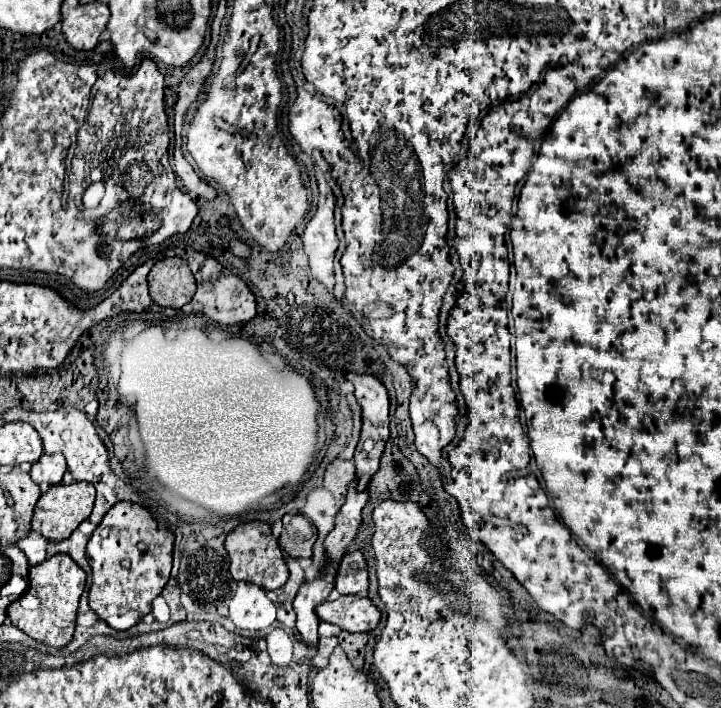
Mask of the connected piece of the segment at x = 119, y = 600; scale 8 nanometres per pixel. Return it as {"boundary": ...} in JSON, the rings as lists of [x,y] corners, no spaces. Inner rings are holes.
{"boundary":[[[118,502],[114,504],[100,526],[94,530],[86,556],[92,566],[90,608],[114,630],[128,630],[150,612],[152,600],[162,592],[172,568],[172,544],[174,534],[162,532],[150,512],[138,504]],[[110,526],[108,538],[100,538],[100,530]],[[136,544],[142,544],[140,550]]]}

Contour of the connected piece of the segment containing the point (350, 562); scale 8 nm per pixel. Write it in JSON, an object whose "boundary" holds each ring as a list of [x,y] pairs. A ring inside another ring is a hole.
{"boundary":[[[358,550],[340,560],[334,582],[340,594],[362,594],[368,590],[366,562]]]}

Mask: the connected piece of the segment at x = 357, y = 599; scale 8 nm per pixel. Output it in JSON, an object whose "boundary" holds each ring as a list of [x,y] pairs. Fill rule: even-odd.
{"boundary":[[[340,596],[338,600],[328,600],[316,608],[320,620],[340,626],[346,632],[368,632],[380,622],[380,610],[370,598],[362,596]]]}

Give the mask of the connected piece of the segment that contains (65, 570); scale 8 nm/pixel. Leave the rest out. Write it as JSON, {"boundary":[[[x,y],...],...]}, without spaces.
{"boundary":[[[58,554],[58,556],[50,556],[38,566],[30,566],[28,581],[30,587],[26,593],[26,596],[30,594],[28,604],[26,603],[26,606],[23,602],[21,606],[12,604],[8,608],[8,618],[16,628],[20,628],[30,638],[52,648],[64,648],[74,634],[78,600],[86,586],[86,572],[78,568],[78,564],[70,560],[70,556]]]}

